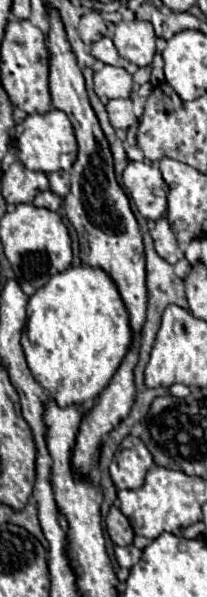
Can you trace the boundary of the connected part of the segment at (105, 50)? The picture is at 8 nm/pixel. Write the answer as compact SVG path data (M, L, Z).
M103 36L99 42L95 42L91 52L93 52L93 56L95 56L97 60L101 60L103 64L109 64L109 66L121 66L121 68L125 68L125 66L129 64L125 58L121 58L121 56L117 54L117 48L115 48L113 40L107 38L107 36Z

